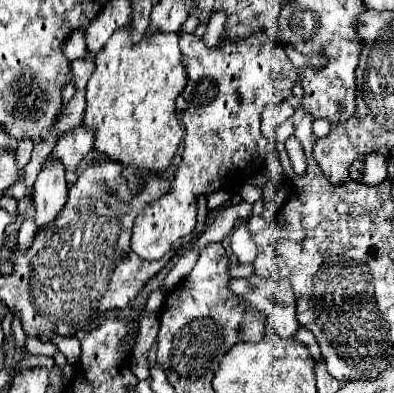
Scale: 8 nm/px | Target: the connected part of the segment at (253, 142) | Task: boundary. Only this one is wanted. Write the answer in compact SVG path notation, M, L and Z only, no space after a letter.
M265 30L259 34L251 34L243 40L229 40L223 38L217 46L209 48L203 38L195 34L181 32L179 34L181 54L187 66L187 86L183 98L187 100L187 110L181 116L183 122L183 146L181 146L181 162L175 170L171 180L169 192L163 194L159 200L147 204L143 212L135 218L133 224L133 238L131 248L143 260L159 260L171 244L175 244L181 236L187 236L195 228L195 210L197 198L203 194L213 194L217 190L237 190L241 184L249 182L265 168L267 158L267 142L263 142L259 118L265 106L277 104L289 98L292 93L293 82L299 78L299 69L291 64L283 46L269 38Z

